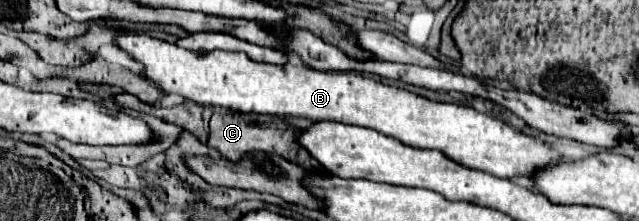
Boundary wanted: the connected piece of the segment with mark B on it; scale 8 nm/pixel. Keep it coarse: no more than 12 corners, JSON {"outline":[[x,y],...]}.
{"outline":[[115,43],[165,93],[361,125],[495,177],[561,155],[473,107],[353,71]]}

